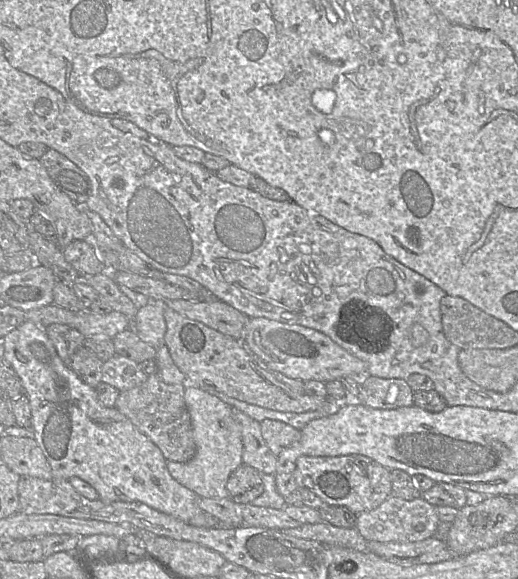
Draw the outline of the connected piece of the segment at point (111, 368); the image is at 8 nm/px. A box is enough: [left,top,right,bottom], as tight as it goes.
[102,354,148,392]

